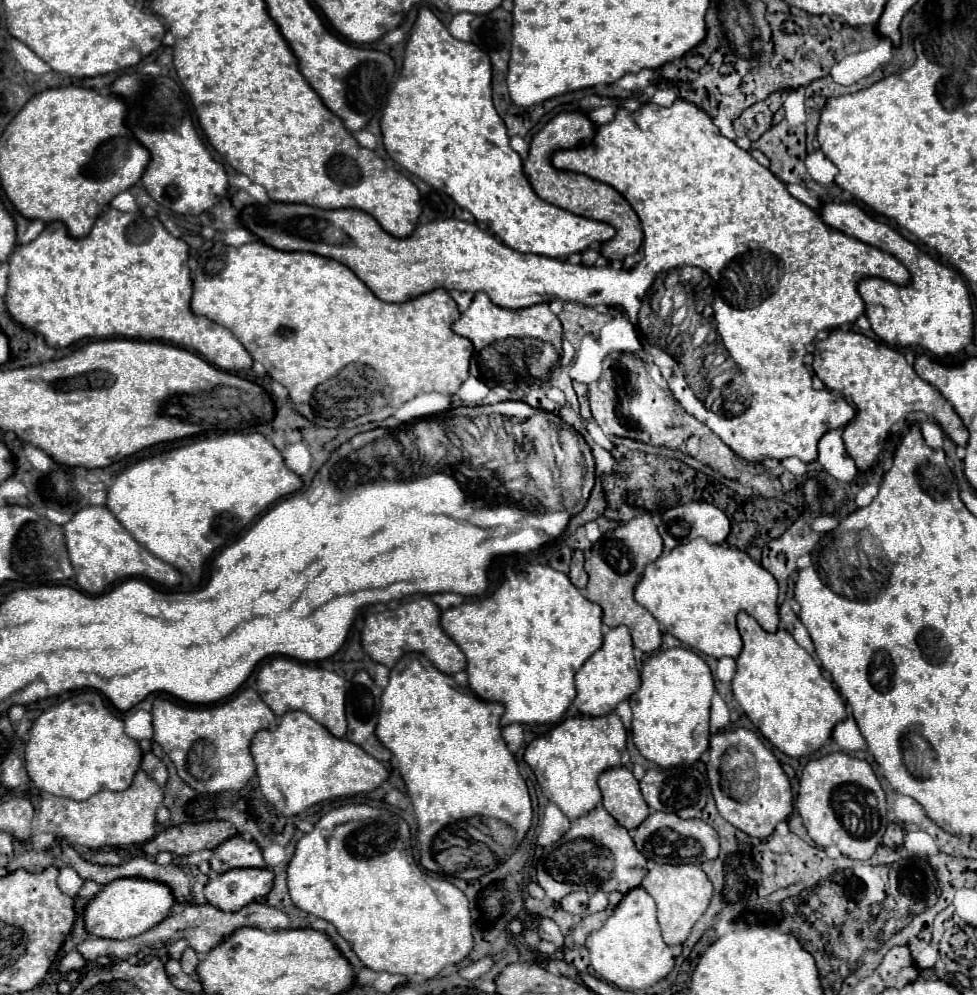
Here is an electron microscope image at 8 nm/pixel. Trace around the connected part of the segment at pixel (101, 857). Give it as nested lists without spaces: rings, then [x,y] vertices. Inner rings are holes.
[[[99,850],[91,856],[91,860],[97,864],[119,864],[121,862],[121,858],[115,850]]]

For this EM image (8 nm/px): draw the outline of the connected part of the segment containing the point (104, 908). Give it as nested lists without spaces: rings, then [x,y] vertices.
[[[117,878],[103,886],[103,890],[87,904],[83,920],[85,930],[93,936],[101,938],[131,938],[145,930],[149,930],[153,924],[161,922],[173,908],[175,896],[171,894],[171,888],[161,882],[151,880],[137,880],[137,878]]]

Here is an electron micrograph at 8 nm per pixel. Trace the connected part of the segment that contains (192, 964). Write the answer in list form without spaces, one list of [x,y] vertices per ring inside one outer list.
[[[187,948],[185,952],[183,952],[183,956],[181,956],[181,968],[183,968],[183,972],[187,974],[187,976],[197,976],[195,974],[195,968],[197,968],[197,964],[199,964],[199,956],[197,956],[197,952],[193,952],[193,948]]]

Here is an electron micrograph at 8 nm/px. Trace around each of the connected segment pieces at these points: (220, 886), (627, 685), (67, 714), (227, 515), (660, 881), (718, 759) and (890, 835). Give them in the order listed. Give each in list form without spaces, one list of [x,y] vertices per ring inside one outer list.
[[[231,868],[205,884],[205,898],[221,910],[239,910],[273,888],[271,868]]]
[[[621,624],[621,626],[613,626],[605,630],[601,648],[589,660],[585,660],[585,664],[577,670],[575,688],[577,688],[577,696],[573,704],[585,716],[609,714],[611,710],[617,708],[621,700],[625,700],[629,694],[633,694],[639,688],[639,670],[633,656],[629,628]]]
[[[93,690],[79,692],[79,694],[71,696],[69,700],[63,700],[55,708],[43,712],[33,722],[31,738],[25,746],[25,770],[31,778],[31,782],[47,794],[65,796],[65,798],[73,798],[73,800],[87,800],[89,796],[97,794],[103,788],[107,788],[107,790],[129,788],[133,782],[133,776],[139,768],[139,762],[141,762],[141,748],[139,748],[137,740],[129,738],[123,732],[123,720],[117,718],[111,712],[107,700],[99,692],[93,692]]]
[[[259,432],[221,434],[163,451],[125,468],[107,490],[109,512],[157,558],[169,562],[179,572],[199,578],[205,558],[217,548],[237,540],[251,526],[249,522],[275,500],[301,488],[301,478],[281,460],[279,450]]]
[[[651,864],[647,876],[641,882],[641,888],[647,890],[657,902],[657,918],[663,932],[663,940],[667,944],[681,944],[693,924],[703,916],[707,904],[713,896],[713,886],[699,864]]]
[[[719,730],[709,738],[709,782],[719,814],[735,828],[755,838],[767,838],[775,826],[793,812],[793,792],[789,776],[783,772],[775,754],[761,742],[761,738],[747,730]]]
[[[889,824],[883,836],[883,844],[891,846],[891,848],[899,848],[903,844],[903,826],[901,824]]]

